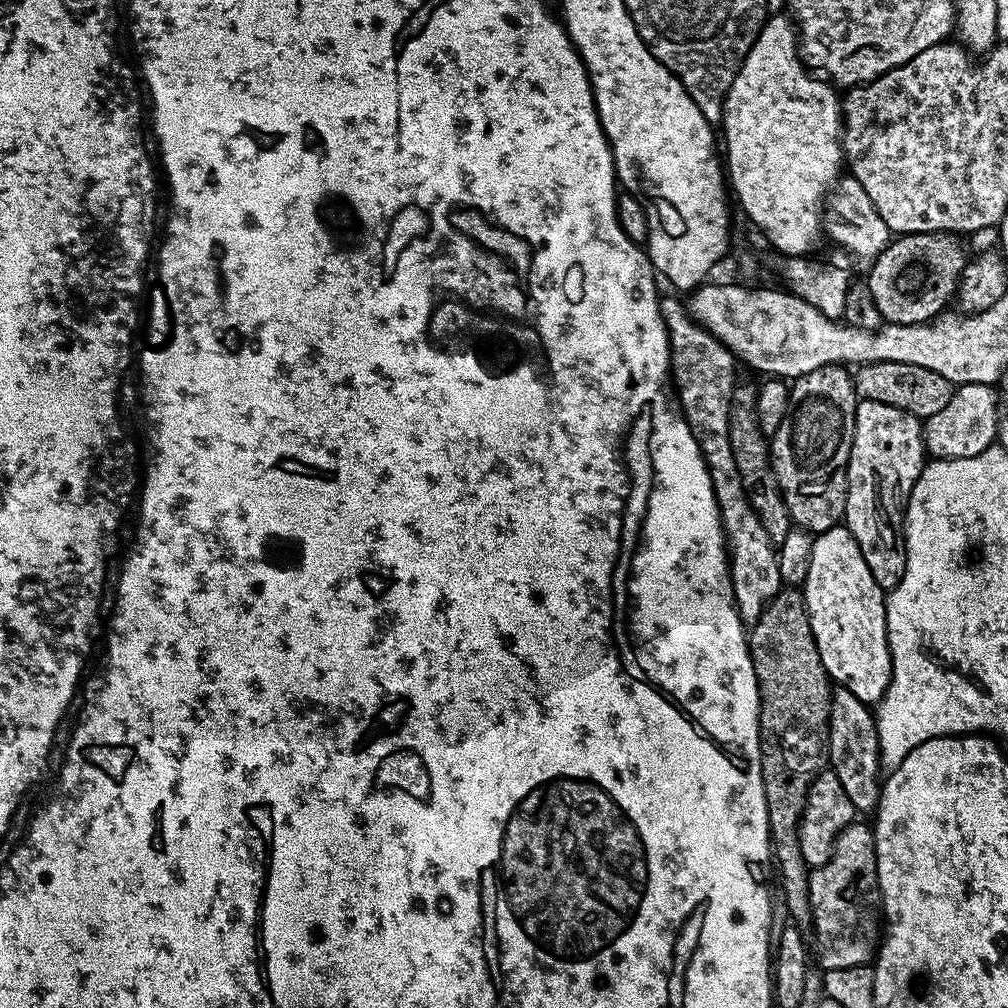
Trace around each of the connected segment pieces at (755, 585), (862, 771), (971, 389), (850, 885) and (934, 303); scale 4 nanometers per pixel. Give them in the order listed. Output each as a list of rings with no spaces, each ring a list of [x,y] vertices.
[[[661,299],[660,313],[664,325],[668,327],[668,345],[672,351],[670,376],[682,378],[684,388],[688,388],[688,398],[692,398],[692,410],[706,412],[708,406],[718,406],[718,398],[722,398],[722,422],[696,422],[696,426],[700,426],[700,432],[708,436],[704,438],[704,444],[699,451],[704,455],[716,501],[720,507],[720,525],[724,527],[724,543],[728,550],[728,569],[736,609],[745,625],[751,626],[755,624],[765,606],[782,590],[782,581],[778,570],[777,545],[772,544],[765,527],[759,521],[758,513],[751,505],[750,496],[743,489],[737,463],[734,462],[733,451],[730,448],[727,422],[731,394],[722,390],[733,390],[730,369],[734,367],[734,358],[726,358],[729,351],[724,347],[724,343],[716,339],[708,329],[700,327],[681,301],[679,304],[676,300]]]
[[[837,687],[832,702],[832,714],[835,718],[828,721],[828,764],[831,771],[835,772],[838,782],[842,782],[842,790],[846,790],[857,813],[875,813],[880,804],[882,765],[873,709],[854,698],[854,694],[850,694],[845,688]]]
[[[962,384],[953,391],[950,403],[938,414],[923,421],[924,447],[929,457],[938,460],[974,458],[997,443],[998,392],[991,384]]]
[[[853,822],[845,826],[842,834],[836,840],[836,851],[826,862],[826,866],[818,866],[811,869],[808,874],[808,889],[810,890],[810,910],[812,911],[812,922],[810,931],[816,935],[816,952],[814,948],[814,960],[816,960],[821,969],[838,970],[842,966],[862,966],[863,964],[871,965],[874,957],[880,947],[882,939],[882,901],[880,898],[880,883],[878,882],[878,870],[876,869],[876,838],[871,827],[868,828],[861,822]]]
[[[909,232],[895,237],[871,261],[872,268],[866,276],[870,294],[873,295],[874,303],[884,318],[900,317],[910,318],[911,323],[927,324],[936,319],[949,307],[948,299],[957,295],[960,278],[964,274],[966,255],[960,245],[961,237],[951,232]]]

